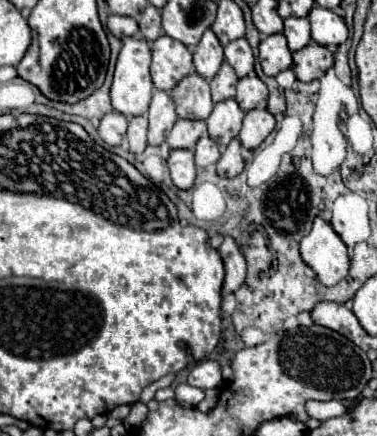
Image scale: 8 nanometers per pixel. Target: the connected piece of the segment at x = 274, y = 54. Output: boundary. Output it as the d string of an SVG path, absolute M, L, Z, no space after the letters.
M276 33L268 35L260 43L260 53L258 53L260 65L266 75L276 77L280 71L286 71L292 67L292 51L288 49L286 37Z

